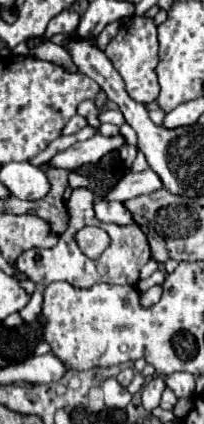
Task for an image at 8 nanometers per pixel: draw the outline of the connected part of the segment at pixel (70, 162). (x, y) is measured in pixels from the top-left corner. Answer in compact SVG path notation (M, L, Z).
M101 133L93 135L87 141L79 141L75 145L71 145L67 151L55 155L49 165L53 167L61 167L61 169L77 169L81 165L87 163L97 163L103 155L107 155L109 151L121 149L125 145L125 137L123 135L115 135L115 137L103 137Z

